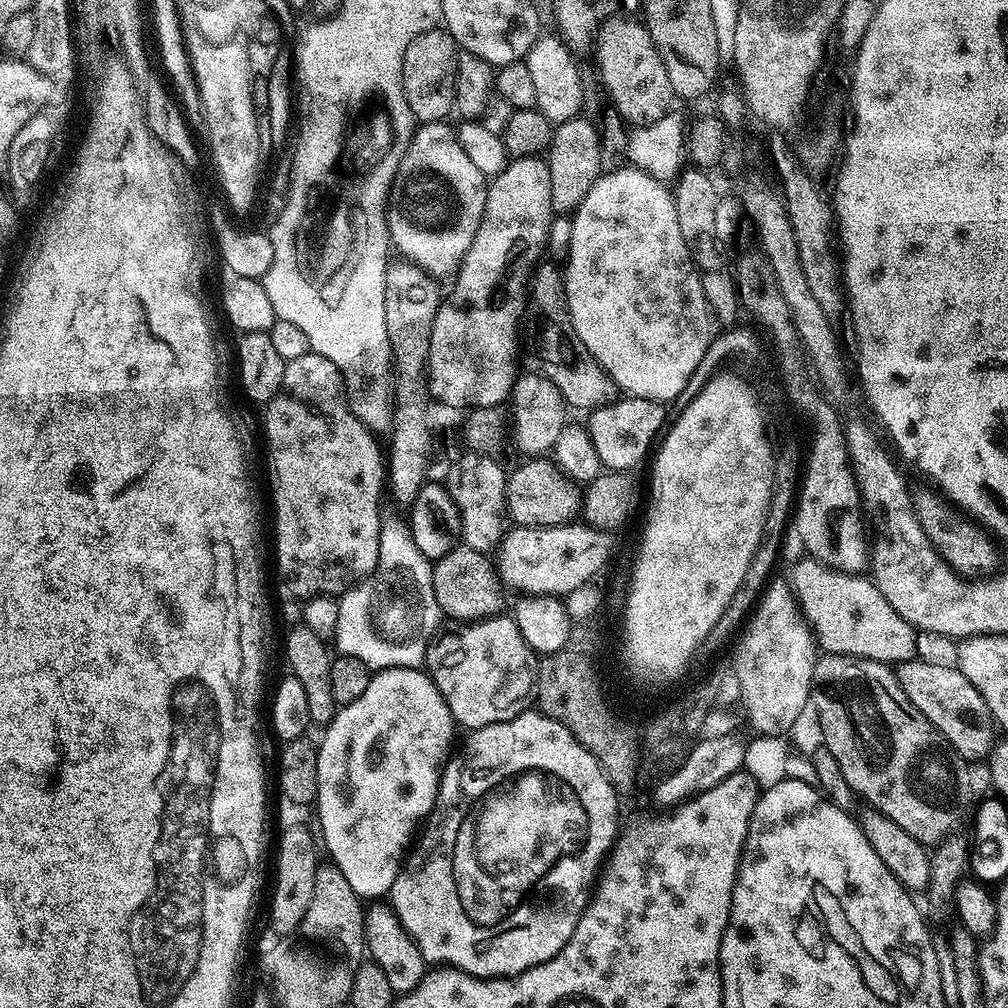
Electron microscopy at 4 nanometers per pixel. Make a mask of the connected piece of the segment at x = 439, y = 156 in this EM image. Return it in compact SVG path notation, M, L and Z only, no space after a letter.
M447 123L438 124L420 124L416 131L412 134L412 140L406 146L406 154L402 154L402 162L398 162L398 170L394 174L394 182L388 191L388 202L386 205L386 215L388 218L388 238L393 249L396 248L401 252L403 259L410 265L416 265L423 272L427 272L433 278L441 278L440 276L455 277L460 271L461 264L465 256L471 250L472 243L480 230L480 223L484 218L486 210L486 194L488 193L489 177L482 174L482 170L478 170L478 166L474 166L474 162L470 162L470 157L466 154L466 150L462 150L462 146L456 141L456 133Z

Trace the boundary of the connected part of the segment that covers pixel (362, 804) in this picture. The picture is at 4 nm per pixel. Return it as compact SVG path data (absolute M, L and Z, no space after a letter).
M381 668L373 675L370 686L366 686L362 698L343 705L323 730L324 737L318 740L316 750L318 790L314 801L314 809L320 815L323 851L325 848L332 855L331 863L342 870L354 894L362 898L387 897L402 867L401 857L409 851L418 829L432 811L440 789L440 774L453 751L452 735L458 732L458 725L450 714L450 706L446 706L446 698L438 694L438 686L434 686L427 671Z

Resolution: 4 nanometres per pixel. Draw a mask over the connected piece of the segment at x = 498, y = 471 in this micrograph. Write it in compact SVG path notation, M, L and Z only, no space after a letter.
M465 451L463 455L449 466L446 479L448 493L460 515L459 539L466 546L488 554L504 539L506 531L506 468L492 454Z

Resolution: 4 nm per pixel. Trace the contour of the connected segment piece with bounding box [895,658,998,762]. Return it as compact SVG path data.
M920 659L905 660L895 669L906 698L926 714L929 722L948 739L948 744L959 756L969 762L983 761L998 742L998 725L982 694L951 663L935 664L932 660Z

